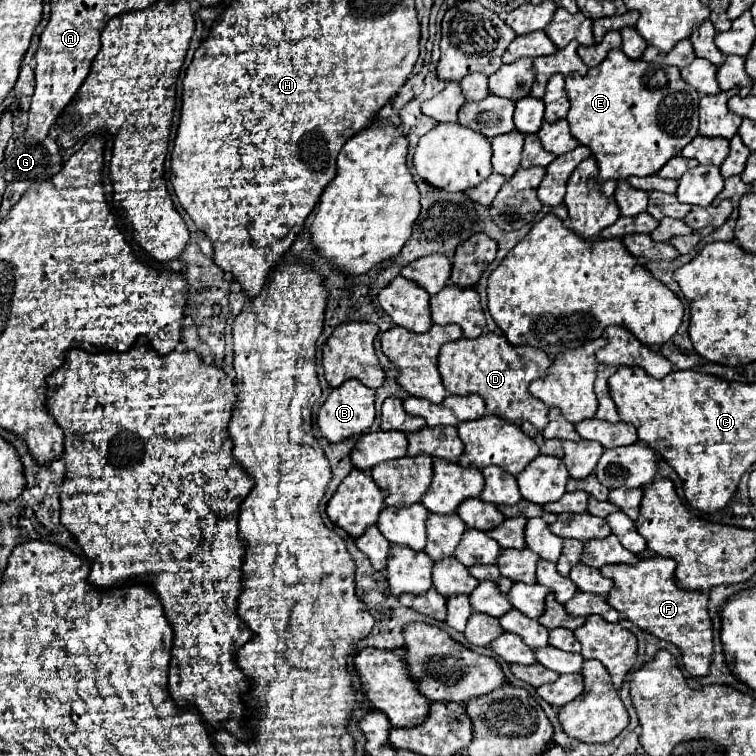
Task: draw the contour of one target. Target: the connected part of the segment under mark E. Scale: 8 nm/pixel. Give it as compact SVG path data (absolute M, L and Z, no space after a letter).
M611 49L605 61L585 77L565 77L565 91L571 103L567 121L571 135L593 151L599 167L599 181L625 181L631 175L649 177L655 175L669 159L681 155L681 149L693 141L699 131L699 99L701 95L683 81L677 67L647 63L643 59L629 59L621 49Z

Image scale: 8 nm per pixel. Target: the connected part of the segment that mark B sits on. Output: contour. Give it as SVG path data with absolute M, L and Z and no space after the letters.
M349 379L341 387L331 389L327 401L321 405L321 409L317 413L319 431L331 443L339 443L355 433L357 435L365 433L373 425L373 419L375 419L375 391L365 387L357 379Z

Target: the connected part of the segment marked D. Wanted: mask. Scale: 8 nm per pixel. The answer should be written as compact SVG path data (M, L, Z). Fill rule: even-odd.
M483 333L479 339L461 337L453 343L445 343L439 353L439 373L445 389L451 395L477 393L485 399L485 405L493 415L517 425L529 421L539 431L543 431L547 425L549 407L535 399L527 387L533 379L543 377L549 367L551 359L541 349L513 347L503 335L497 333Z

